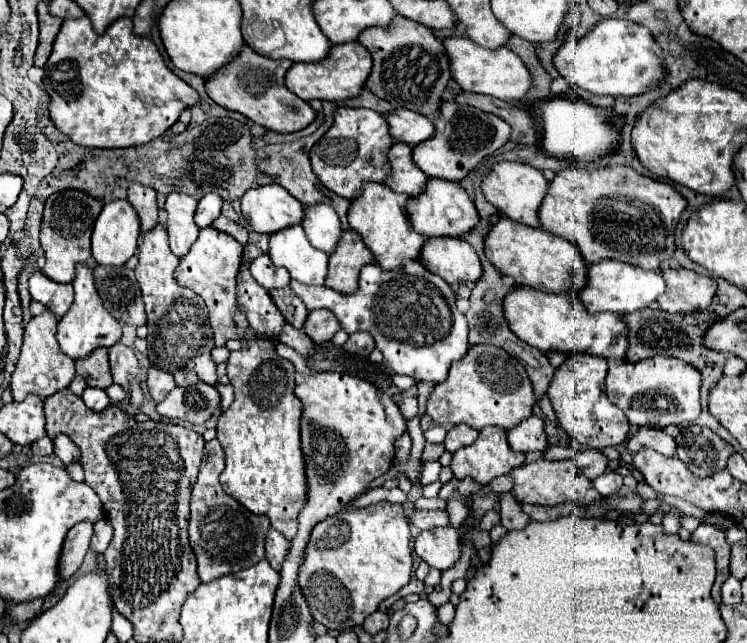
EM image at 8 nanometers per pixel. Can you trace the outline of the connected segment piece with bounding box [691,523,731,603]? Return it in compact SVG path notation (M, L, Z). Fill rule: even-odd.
M701 523L693 533L691 533L691 543L699 543L699 545L709 545L715 555L717 555L717 577L715 577L715 585L711 591L711 597L719 603L721 601L721 583L729 577L729 551L731 545L725 541L725 533L717 527L705 525Z

